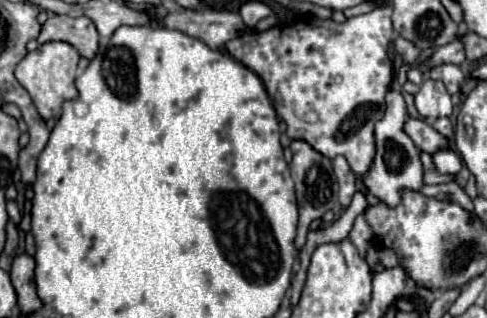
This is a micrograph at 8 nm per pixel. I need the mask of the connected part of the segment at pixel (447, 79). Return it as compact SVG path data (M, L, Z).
M439 64L439 66L433 66L429 70L429 78L441 80L445 84L445 88L449 90L449 94L457 94L461 90L463 80L465 80L463 70L459 66L455 66L455 64Z

